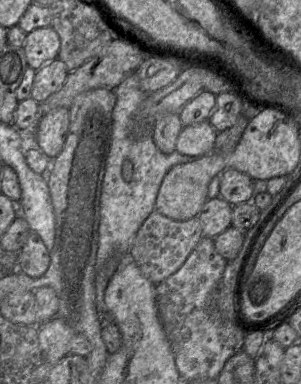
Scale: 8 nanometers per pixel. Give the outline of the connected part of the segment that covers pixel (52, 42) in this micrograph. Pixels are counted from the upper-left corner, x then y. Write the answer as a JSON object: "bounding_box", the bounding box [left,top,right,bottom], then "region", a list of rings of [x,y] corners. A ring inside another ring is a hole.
{"bounding_box":[23,26,60,70],"region":[[[51,26],[36,28],[27,33],[23,45],[27,64],[34,70],[56,59],[59,48],[60,38]]]}

